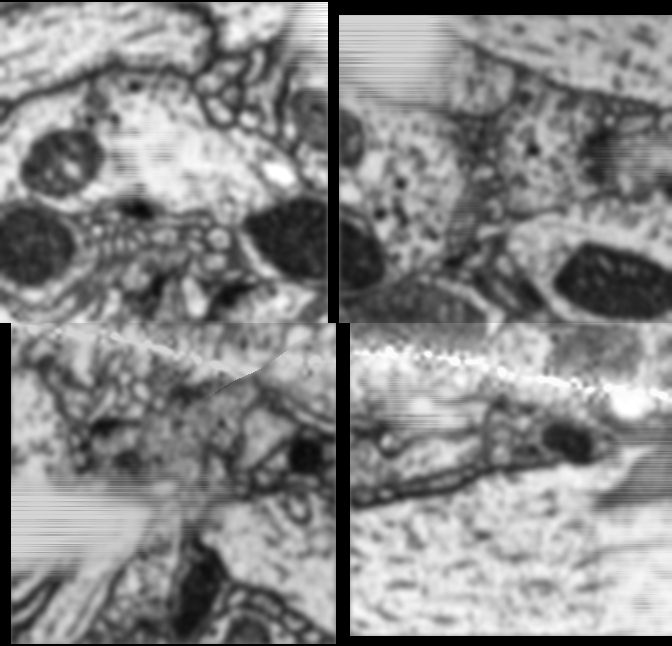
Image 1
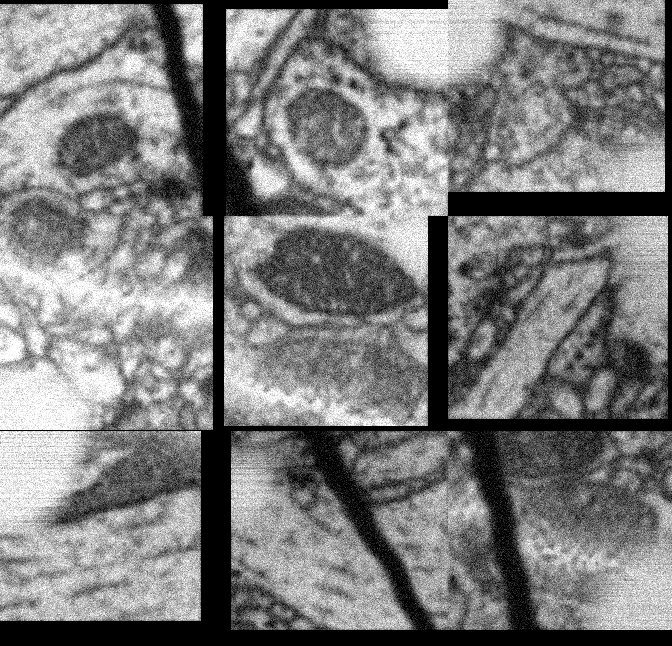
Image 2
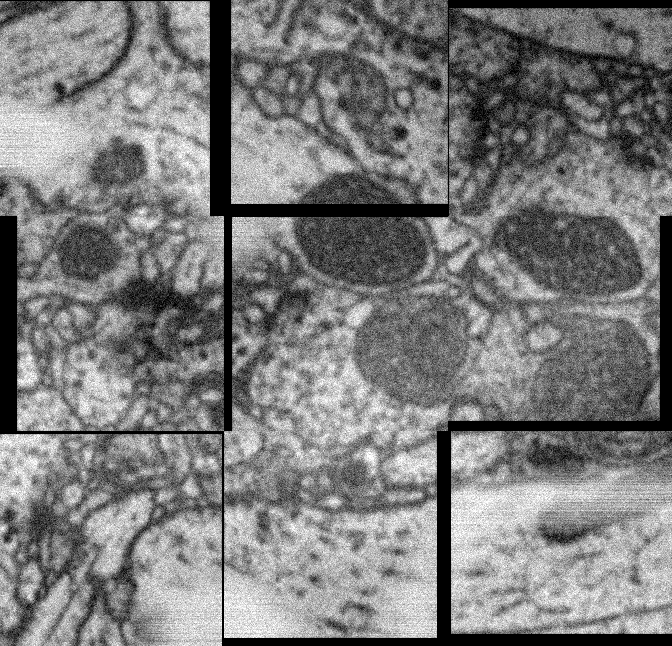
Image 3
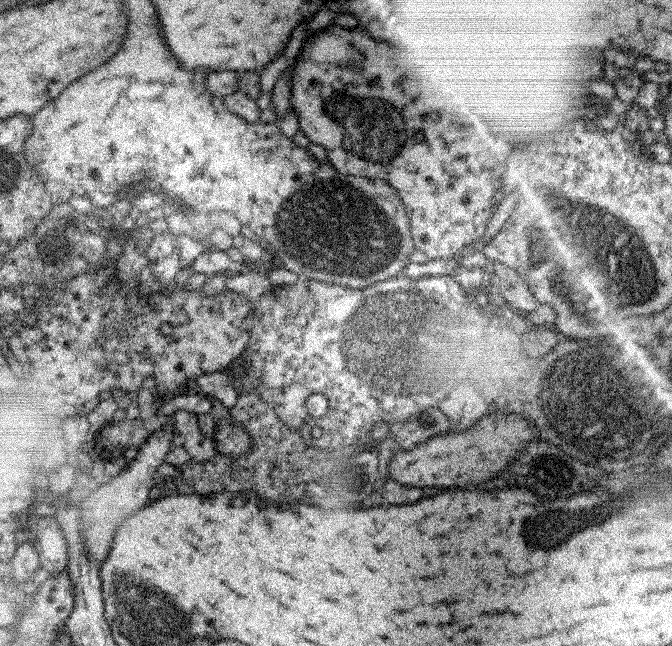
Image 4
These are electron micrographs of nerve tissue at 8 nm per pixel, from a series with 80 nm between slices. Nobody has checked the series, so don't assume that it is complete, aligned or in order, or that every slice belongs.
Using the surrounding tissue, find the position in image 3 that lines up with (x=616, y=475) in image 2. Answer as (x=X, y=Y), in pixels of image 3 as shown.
(x=447, y=288)

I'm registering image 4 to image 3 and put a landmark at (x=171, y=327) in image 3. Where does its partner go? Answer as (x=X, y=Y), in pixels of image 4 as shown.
(x=144, y=321)

